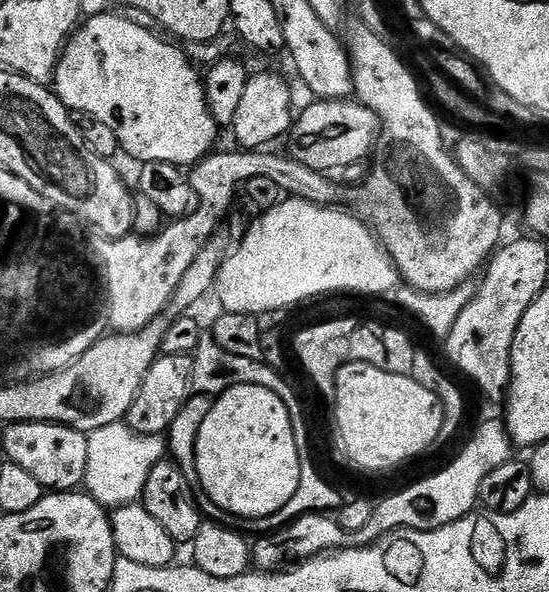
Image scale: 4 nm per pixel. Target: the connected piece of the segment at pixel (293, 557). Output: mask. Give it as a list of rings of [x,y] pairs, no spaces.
[[[502,419],[487,420],[472,434],[471,441],[460,450],[459,457],[448,468],[441,469],[436,476],[427,476],[424,480],[385,497],[381,502],[378,501],[373,510],[373,518],[369,518],[369,526],[347,533],[339,525],[338,519],[330,515],[303,515],[282,530],[260,535],[254,541],[251,550],[254,567],[260,572],[281,572],[288,566],[316,559],[320,554],[327,554],[332,550],[342,550],[348,545],[376,544],[382,536],[405,528],[412,528],[418,532],[432,532],[449,526],[476,511],[481,482],[485,482],[485,477],[492,470],[497,470],[497,466],[505,466],[505,462],[512,460],[511,451],[513,446],[507,435],[506,423]]]

